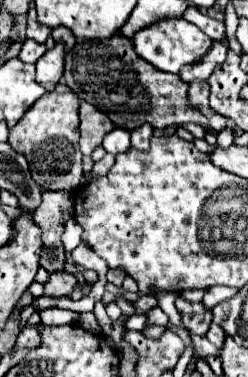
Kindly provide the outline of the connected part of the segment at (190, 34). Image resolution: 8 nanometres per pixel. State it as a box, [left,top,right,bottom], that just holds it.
[133,19,213,73]

